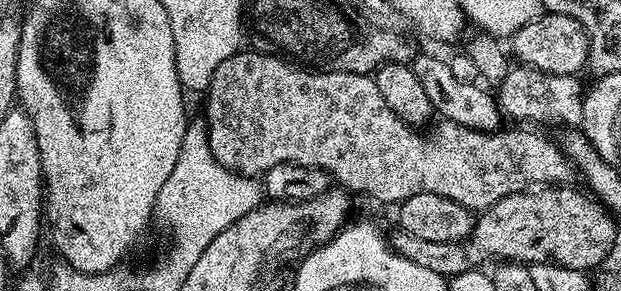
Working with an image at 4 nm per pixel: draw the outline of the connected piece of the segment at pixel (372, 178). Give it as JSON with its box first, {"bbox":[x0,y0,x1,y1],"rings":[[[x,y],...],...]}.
{"bbox":[206,50,574,210],"rings":[[[241,50],[234,53],[218,70],[214,70],[214,78],[210,78],[210,86],[206,93],[208,99],[208,116],[206,115],[206,127],[208,130],[208,145],[212,151],[212,157],[224,168],[229,168],[231,172],[236,172],[240,176],[250,176],[253,178],[263,177],[264,173],[270,171],[279,164],[297,164],[307,168],[317,168],[328,173],[333,181],[340,183],[341,189],[349,193],[361,192],[364,196],[373,196],[376,200],[381,200],[384,204],[399,205],[406,198],[414,198],[414,194],[429,192],[430,194],[442,194],[454,202],[458,202],[463,208],[473,210],[483,210],[494,206],[502,198],[512,194],[526,192],[535,189],[537,186],[564,186],[568,180],[574,176],[574,169],[568,157],[564,154],[564,149],[560,147],[555,139],[547,140],[544,136],[539,136],[536,132],[483,132],[474,130],[470,126],[455,124],[453,120],[441,119],[440,124],[431,125],[432,133],[424,137],[423,131],[417,130],[406,121],[400,120],[398,114],[394,114],[390,107],[386,106],[386,101],[382,98],[381,91],[375,85],[371,75],[350,74],[349,72],[330,72],[327,70],[305,70],[279,55],[263,56],[260,52],[247,52]]]}

